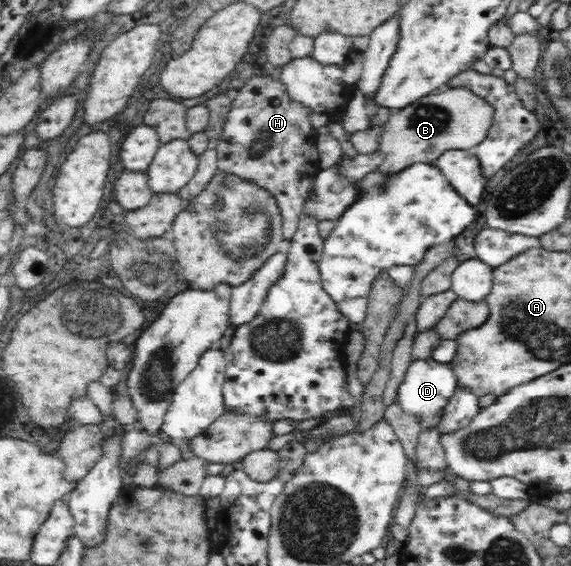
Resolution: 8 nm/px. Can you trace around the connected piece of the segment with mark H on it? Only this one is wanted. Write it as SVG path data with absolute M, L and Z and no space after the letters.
M253 76L244 82L231 100L231 107L222 121L219 136L216 137L218 140L215 149L218 169L242 178L251 178L275 196L282 215L283 235L288 240L292 239L299 221L302 220L303 198L308 194L312 179L320 169L319 151L314 139L317 130L311 123L311 113L314 112L309 107L289 97L279 80L273 79L271 76Z

